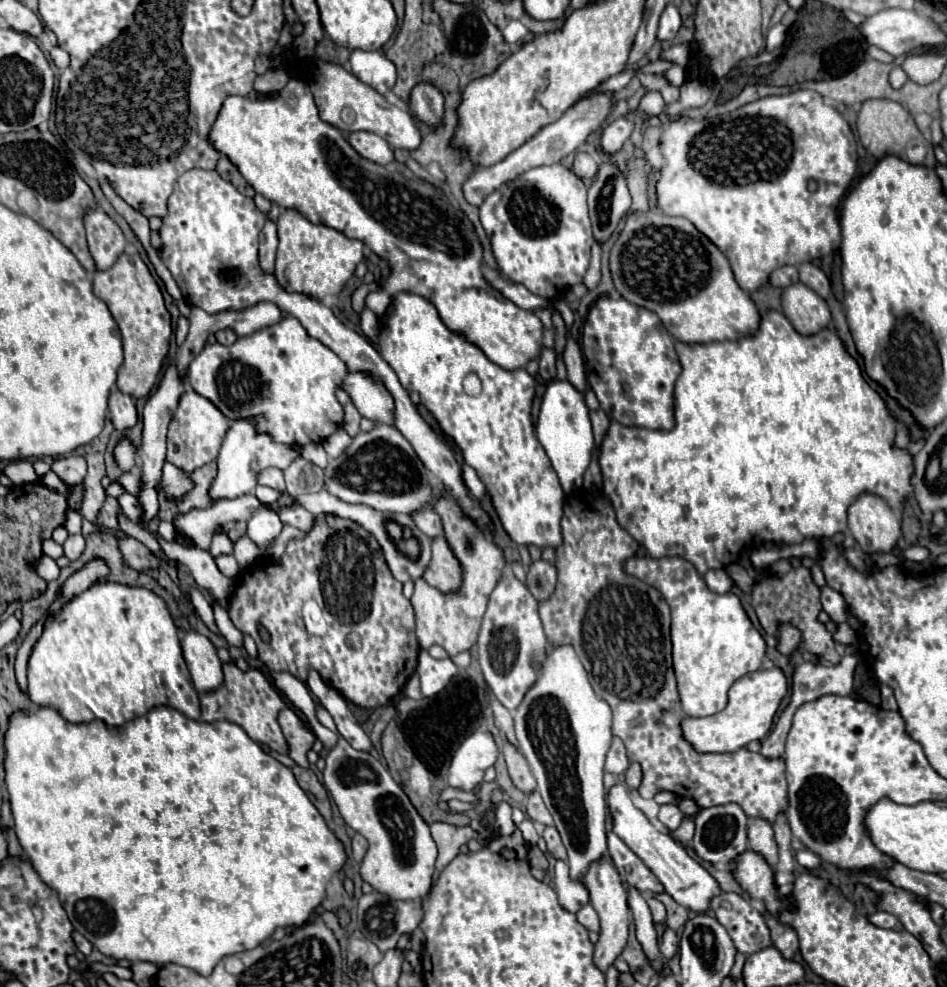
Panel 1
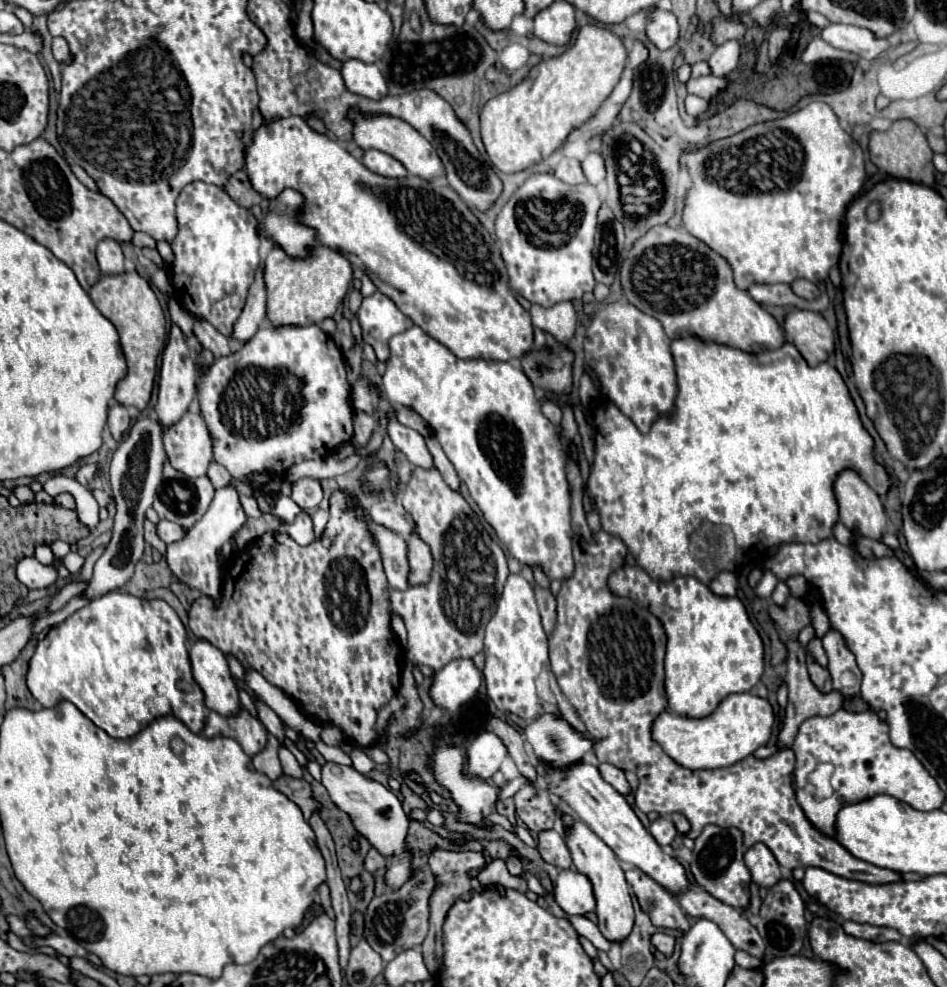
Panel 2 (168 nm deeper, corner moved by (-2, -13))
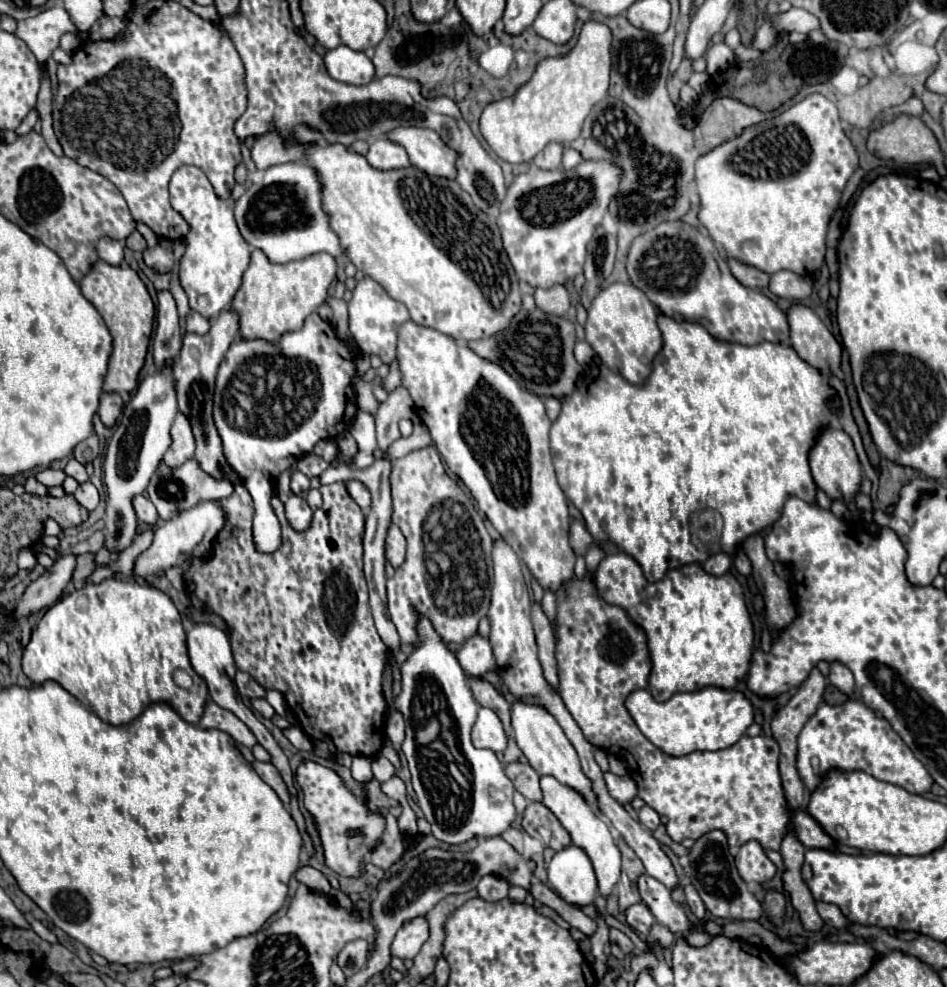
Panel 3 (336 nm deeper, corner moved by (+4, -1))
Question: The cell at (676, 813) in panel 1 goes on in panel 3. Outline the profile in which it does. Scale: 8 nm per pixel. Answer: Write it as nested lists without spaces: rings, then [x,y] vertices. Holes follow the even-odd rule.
[[[644,805],[644,807],[638,811],[638,819],[640,819],[640,823],[642,823],[644,827],[648,827],[650,831],[654,831],[654,829],[660,825],[660,815],[658,815],[654,809],[650,809],[648,805]]]

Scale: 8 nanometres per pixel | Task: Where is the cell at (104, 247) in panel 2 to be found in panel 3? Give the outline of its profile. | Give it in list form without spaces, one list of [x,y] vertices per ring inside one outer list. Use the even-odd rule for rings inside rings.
[[[102,237],[96,245],[96,251],[98,251],[98,257],[110,265],[120,265],[124,259],[122,243],[116,239],[110,239],[110,237]]]

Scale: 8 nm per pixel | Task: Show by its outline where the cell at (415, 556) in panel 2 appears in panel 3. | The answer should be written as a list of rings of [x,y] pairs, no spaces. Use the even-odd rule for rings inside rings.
[[[392,525],[388,529],[386,557],[394,569],[398,569],[398,565],[402,565],[402,561],[406,561],[406,537],[402,537],[402,531],[396,525]]]

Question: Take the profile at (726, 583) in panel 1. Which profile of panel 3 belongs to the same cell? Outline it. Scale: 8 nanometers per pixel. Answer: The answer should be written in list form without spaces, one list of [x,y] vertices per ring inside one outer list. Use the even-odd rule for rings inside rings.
[[[718,553],[718,555],[712,555],[702,567],[704,567],[706,573],[710,573],[710,575],[724,575],[724,573],[730,571],[730,565],[732,565],[730,557],[724,555],[724,553]]]

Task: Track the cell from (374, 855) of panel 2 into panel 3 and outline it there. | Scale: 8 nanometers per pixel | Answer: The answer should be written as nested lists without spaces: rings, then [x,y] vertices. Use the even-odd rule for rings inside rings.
[[[388,815],[386,821],[386,829],[378,841],[378,845],[370,851],[370,861],[380,867],[380,869],[388,869],[392,863],[396,863],[402,855],[404,847],[402,847],[402,833],[398,829],[396,817]]]

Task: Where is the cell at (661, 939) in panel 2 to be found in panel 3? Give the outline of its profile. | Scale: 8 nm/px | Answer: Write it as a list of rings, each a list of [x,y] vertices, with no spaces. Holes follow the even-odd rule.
[[[638,903],[638,905],[628,907],[626,909],[626,921],[640,935],[648,935],[650,929],[652,929],[652,925],[656,923],[654,921],[654,915],[650,913],[650,909],[644,903]]]

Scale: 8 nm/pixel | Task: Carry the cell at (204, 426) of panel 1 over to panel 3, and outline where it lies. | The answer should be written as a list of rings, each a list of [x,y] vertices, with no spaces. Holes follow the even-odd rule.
[[[178,411],[178,417],[172,425],[172,445],[168,453],[164,455],[164,463],[170,467],[178,467],[194,457],[194,433],[190,429],[190,421],[186,421],[186,415]]]

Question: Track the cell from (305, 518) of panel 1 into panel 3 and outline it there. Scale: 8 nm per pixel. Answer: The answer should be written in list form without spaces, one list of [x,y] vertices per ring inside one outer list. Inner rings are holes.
[[[288,495],[284,499],[284,507],[286,507],[286,517],[290,521],[290,525],[296,529],[296,531],[304,531],[310,527],[310,521],[312,521],[312,509],[308,507],[308,503],[298,497],[298,495]]]

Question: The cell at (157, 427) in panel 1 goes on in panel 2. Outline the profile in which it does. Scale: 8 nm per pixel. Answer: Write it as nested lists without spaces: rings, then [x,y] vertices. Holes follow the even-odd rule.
[[[172,323],[168,345],[162,353],[162,367],[160,367],[160,381],[158,381],[158,403],[156,403],[156,417],[164,421],[164,427],[176,423],[192,405],[196,397],[196,367],[192,359],[192,351],[186,345],[186,337],[178,325]]]

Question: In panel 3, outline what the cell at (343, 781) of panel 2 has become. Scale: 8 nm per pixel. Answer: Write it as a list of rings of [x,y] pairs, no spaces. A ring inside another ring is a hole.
[[[290,727],[284,731],[284,735],[290,739],[290,743],[298,749],[298,751],[306,751],[306,753],[312,753],[312,741],[310,737],[300,729],[300,727]]]

